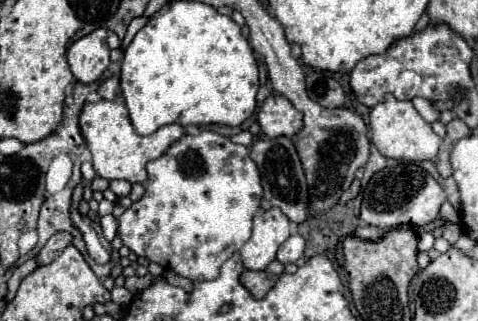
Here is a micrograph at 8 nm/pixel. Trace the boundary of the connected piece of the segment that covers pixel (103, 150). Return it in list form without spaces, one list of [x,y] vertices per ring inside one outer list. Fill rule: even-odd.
[[[101,99],[97,103],[85,103],[85,107],[81,109],[81,115],[79,115],[79,127],[81,127],[81,133],[85,137],[89,151],[93,155],[95,173],[109,181],[125,179],[129,183],[145,183],[147,181],[145,163],[161,157],[171,143],[175,143],[177,139],[181,139],[185,135],[183,127],[173,123],[173,125],[165,125],[165,127],[157,129],[149,137],[141,137],[135,133],[133,125],[129,121],[127,107],[119,101],[107,101],[107,99]]]

